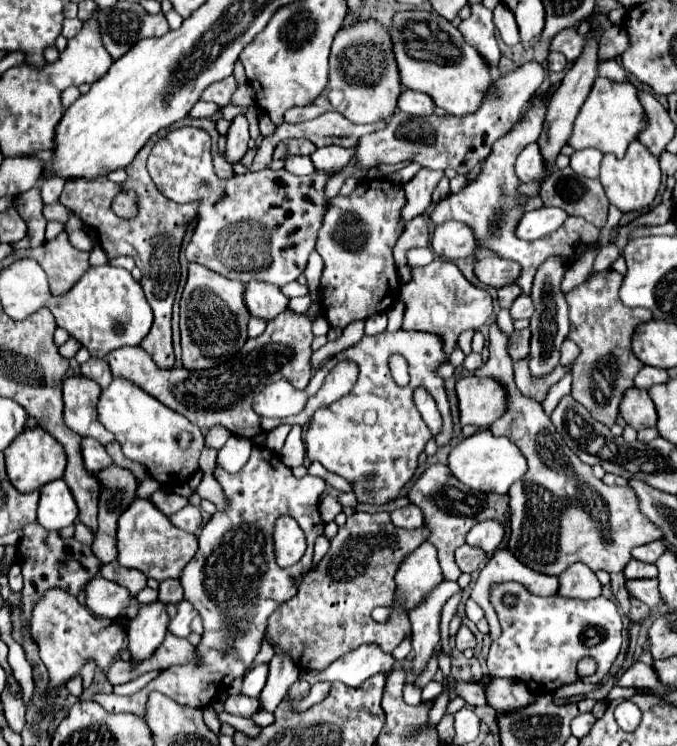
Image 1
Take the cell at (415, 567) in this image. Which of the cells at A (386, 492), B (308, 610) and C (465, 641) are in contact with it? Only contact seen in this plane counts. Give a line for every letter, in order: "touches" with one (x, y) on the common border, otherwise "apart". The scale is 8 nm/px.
A: apart
B: touches (393, 592)
C: apart

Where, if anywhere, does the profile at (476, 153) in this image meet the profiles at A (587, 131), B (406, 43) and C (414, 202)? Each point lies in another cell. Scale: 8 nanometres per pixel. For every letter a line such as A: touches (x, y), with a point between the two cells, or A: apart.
A: apart
B: touches (478, 105)
C: touches (432, 168)

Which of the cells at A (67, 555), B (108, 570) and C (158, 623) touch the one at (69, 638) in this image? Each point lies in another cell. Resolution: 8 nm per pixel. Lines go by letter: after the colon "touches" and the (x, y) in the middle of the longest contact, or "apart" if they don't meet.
A: touches (39, 601)
B: apart
C: touches (126, 634)

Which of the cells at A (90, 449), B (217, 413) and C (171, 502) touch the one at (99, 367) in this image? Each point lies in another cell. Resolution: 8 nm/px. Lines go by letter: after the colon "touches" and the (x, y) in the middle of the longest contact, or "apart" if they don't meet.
A: apart
B: touches (109, 367)
C: apart

